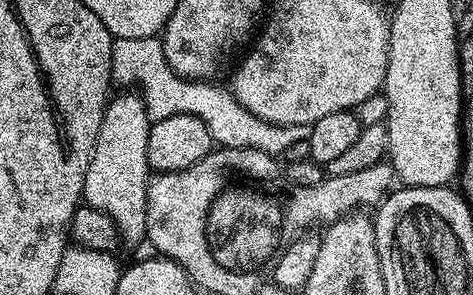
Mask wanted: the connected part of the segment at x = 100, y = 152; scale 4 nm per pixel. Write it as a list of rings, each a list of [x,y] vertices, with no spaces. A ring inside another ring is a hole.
[[[121,92],[106,105],[105,119],[99,128],[93,155],[89,157],[89,167],[85,182],[81,185],[84,205],[95,208],[107,216],[117,226],[122,243],[142,242],[149,229],[149,205],[147,186],[151,177],[149,165],[149,117],[145,115],[145,105],[140,93]]]

